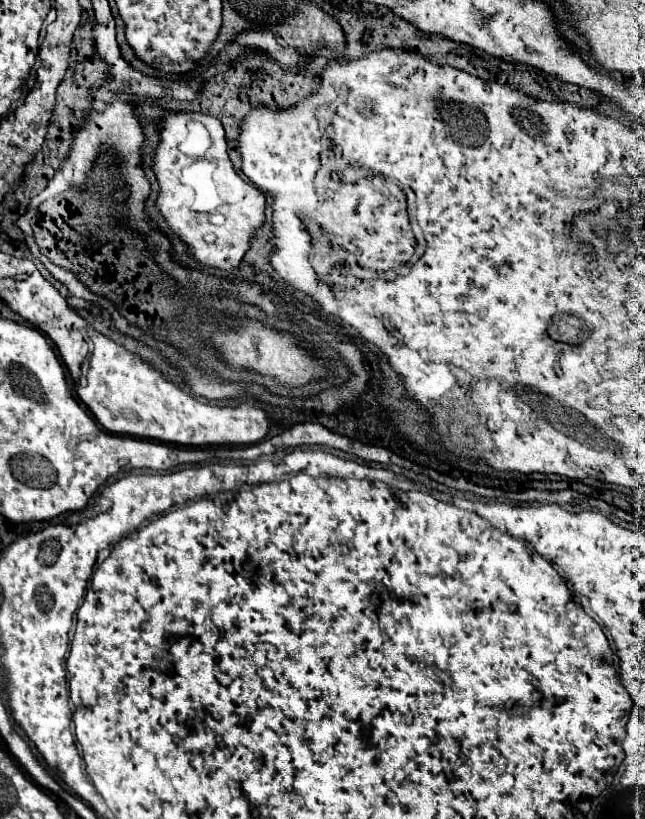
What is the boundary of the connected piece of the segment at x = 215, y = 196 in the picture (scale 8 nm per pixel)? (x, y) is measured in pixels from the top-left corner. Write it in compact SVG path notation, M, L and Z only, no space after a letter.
M165 110L159 120L159 144L155 146L151 170L159 184L155 206L185 242L187 254L199 264L223 272L237 270L249 248L251 234L263 224L265 194L233 170L221 122L201 112Z

